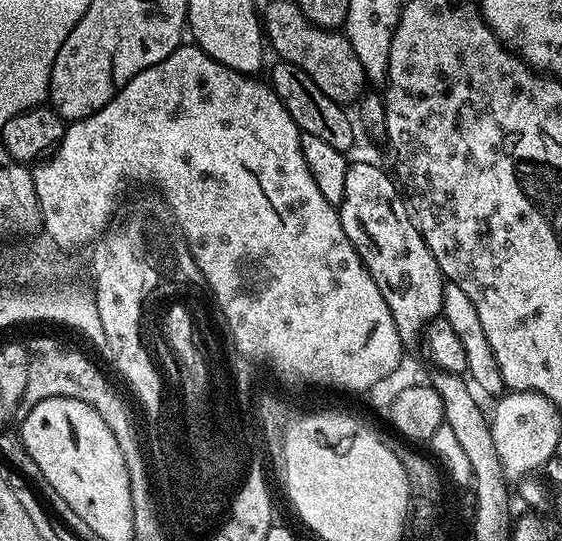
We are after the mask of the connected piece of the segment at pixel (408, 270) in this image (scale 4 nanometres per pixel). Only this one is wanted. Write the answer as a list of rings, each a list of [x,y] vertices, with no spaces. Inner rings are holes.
[[[366,160],[353,161],[348,163],[344,198],[337,209],[340,226],[344,226],[348,242],[352,242],[368,274],[372,274],[376,286],[380,286],[380,294],[384,294],[384,302],[388,302],[392,322],[396,322],[403,345],[410,346],[417,340],[419,343],[426,327],[442,316],[444,277],[418,225],[407,219],[403,197],[400,192],[398,197],[397,191],[396,180],[391,173],[389,176],[384,169]]]

